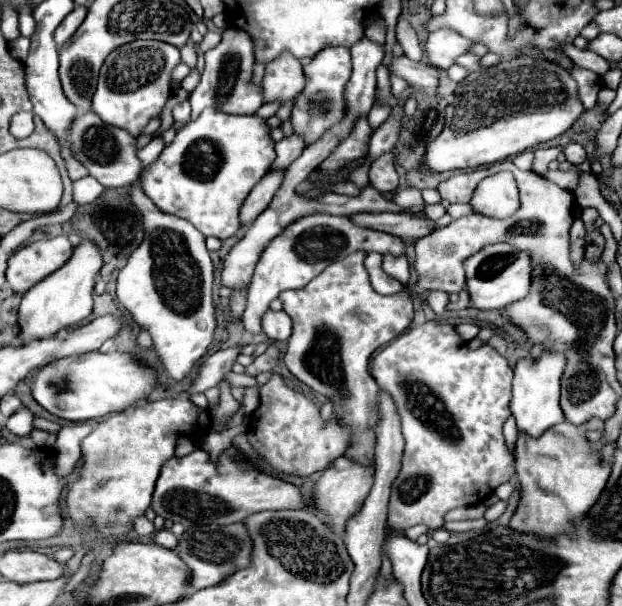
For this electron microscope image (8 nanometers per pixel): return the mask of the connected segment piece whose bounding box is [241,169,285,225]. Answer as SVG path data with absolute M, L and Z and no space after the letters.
M271 169L247 195L243 207L241 207L241 223L249 223L253 221L259 213L265 211L265 207L271 203L273 195L277 193L277 189L281 187L285 177L285 169Z

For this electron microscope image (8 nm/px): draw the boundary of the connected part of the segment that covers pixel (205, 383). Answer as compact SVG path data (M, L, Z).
M233 345L233 347L227 347L227 349L221 349L221 351L215 351L211 357L207 357L207 361L203 363L197 379L193 381L191 389L187 391L189 393L205 393L207 389L215 387L233 367L237 355L241 353L243 345Z

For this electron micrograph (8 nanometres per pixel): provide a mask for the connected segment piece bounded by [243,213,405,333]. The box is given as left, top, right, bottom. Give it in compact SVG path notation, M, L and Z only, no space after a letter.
M315 213L295 219L291 225L287 225L277 237L269 241L265 251L261 253L261 259L255 267L255 273L249 283L249 295L247 295L247 311L243 313L243 325L251 333L261 331L261 315L269 309L269 303L279 297L279 293L287 289L299 289L305 287L307 281L317 277L329 263L339 261L347 257L351 251L363 249L367 253L375 251L381 255L393 255L403 257L405 255L405 243L399 237L387 235L383 231L375 231L369 227L359 227L347 217L337 217L329 213Z

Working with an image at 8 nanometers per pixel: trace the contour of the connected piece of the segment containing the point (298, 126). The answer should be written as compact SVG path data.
M345 47L323 49L305 67L307 85L295 99L291 121L295 133L303 135L307 143L311 143L311 139L319 139L319 135L323 135L327 127L335 125L343 117L343 103L345 103L343 87L349 81L349 75L351 75L351 57Z

